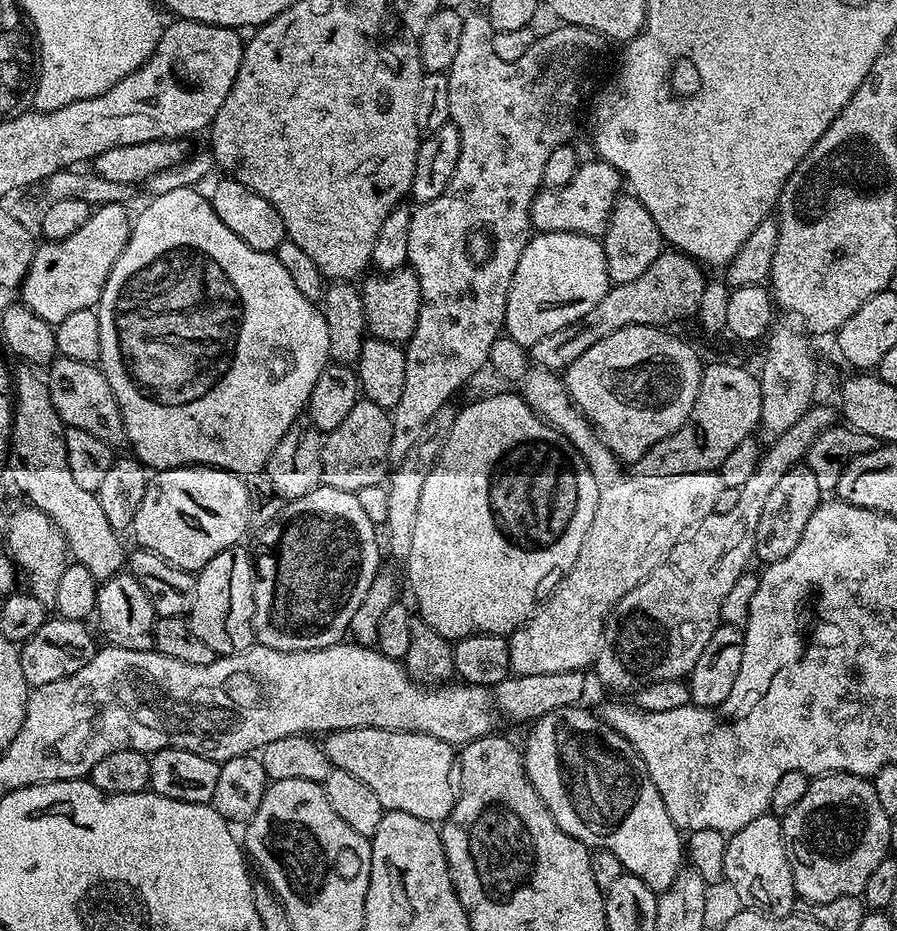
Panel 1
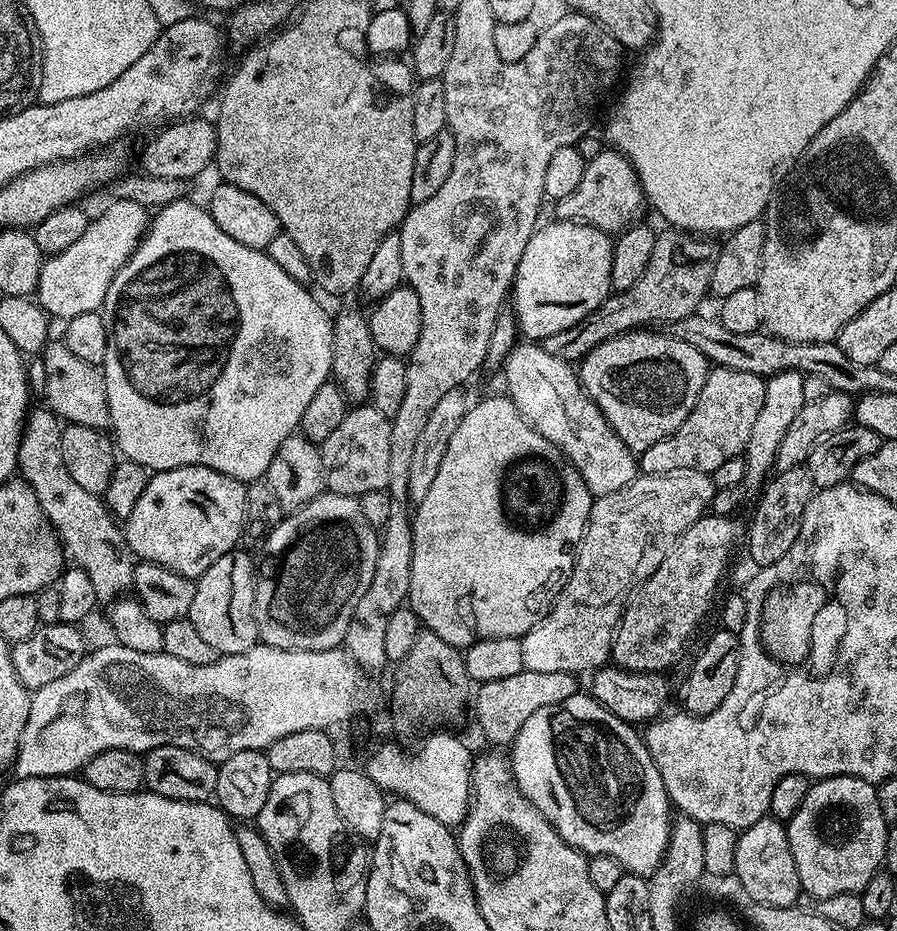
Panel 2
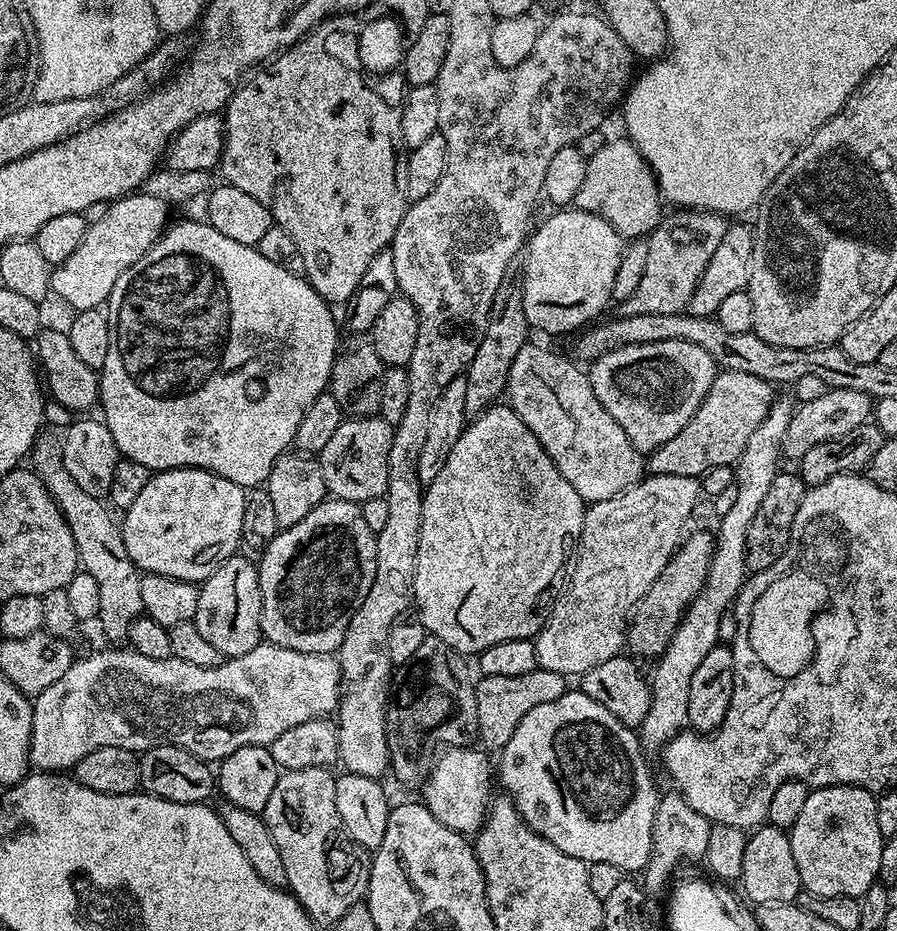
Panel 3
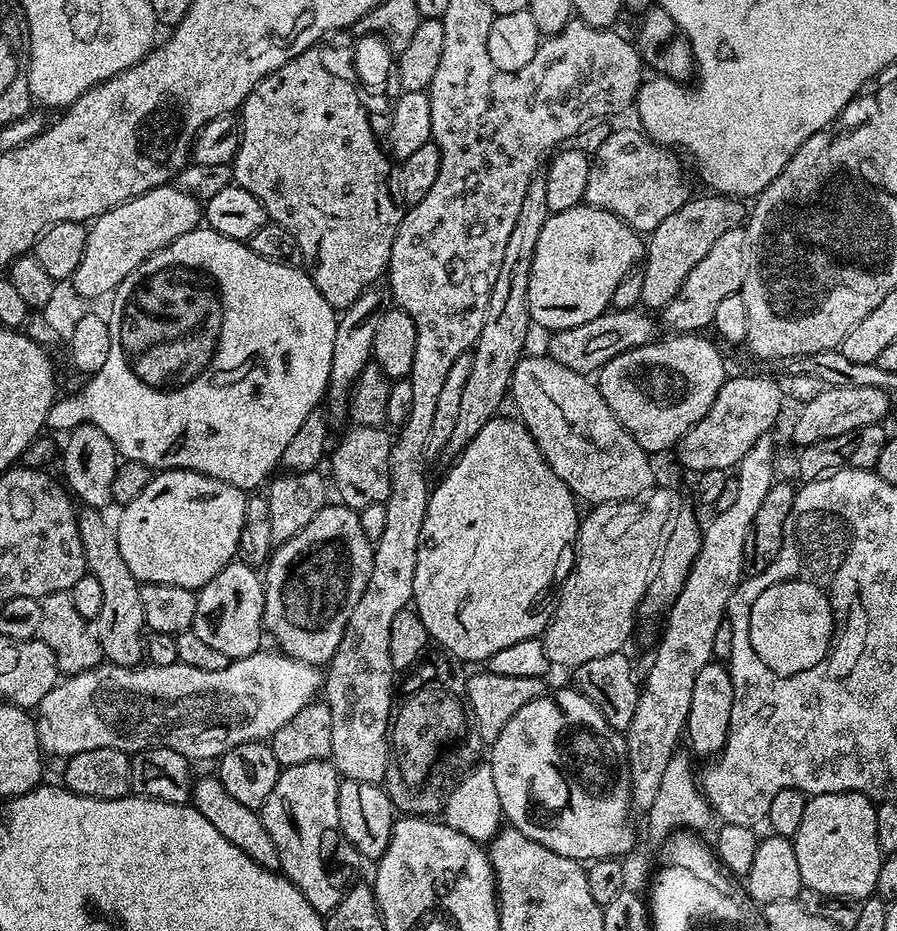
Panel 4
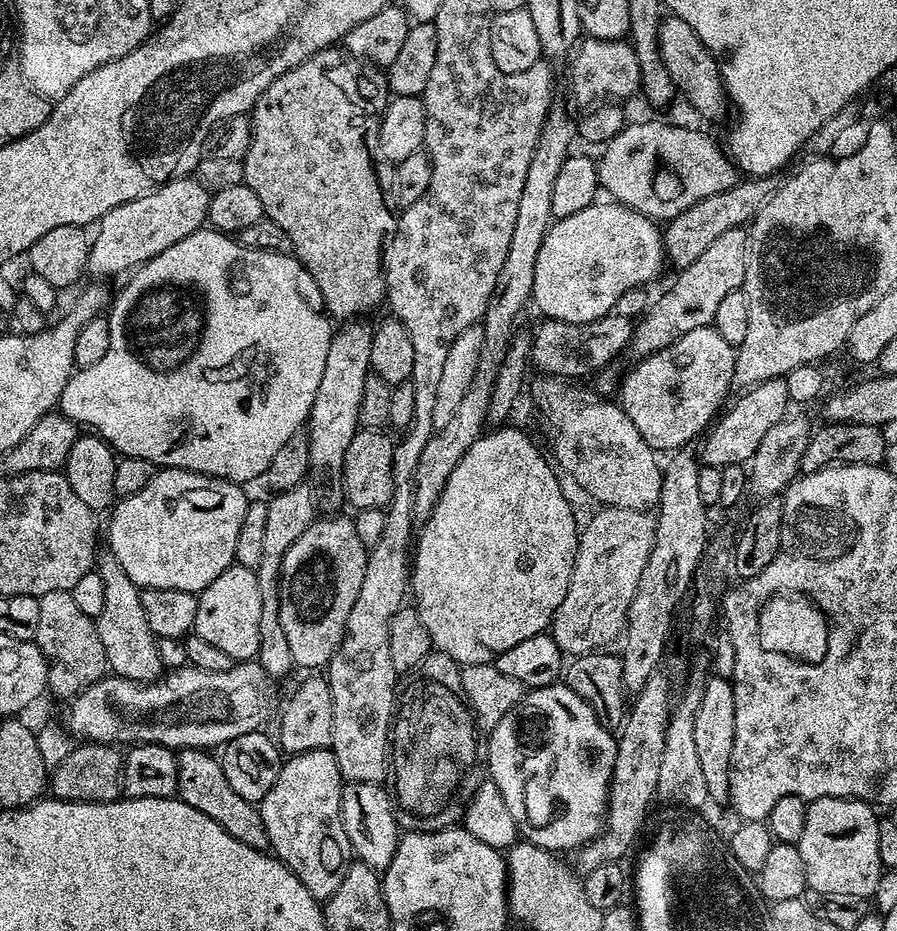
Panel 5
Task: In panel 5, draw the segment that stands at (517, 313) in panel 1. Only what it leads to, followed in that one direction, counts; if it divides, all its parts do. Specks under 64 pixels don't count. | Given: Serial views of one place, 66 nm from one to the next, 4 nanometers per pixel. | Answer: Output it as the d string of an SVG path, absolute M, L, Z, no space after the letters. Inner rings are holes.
M597 202L586 206L586 210L578 210L578 214L570 214L570 218L556 220L552 227L549 228L546 238L542 238L542 246L538 250L538 262L534 262L534 286L532 287L531 299L534 308L536 304L537 310L541 312L541 317L549 320L561 320L562 322L578 322L579 324L582 322L594 322L598 318L609 315L612 312L614 302L618 302L618 298L622 298L622 294L626 294L626 290L648 286L648 283L659 274L660 267L665 267L664 237L661 229L658 227L657 221L646 218L632 208L624 207L623 204L615 202L607 203Z

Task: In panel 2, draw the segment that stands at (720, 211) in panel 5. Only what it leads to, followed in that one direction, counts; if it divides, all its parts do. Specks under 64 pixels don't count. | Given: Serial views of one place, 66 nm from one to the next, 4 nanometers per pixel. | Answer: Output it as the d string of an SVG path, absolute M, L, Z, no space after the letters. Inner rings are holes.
M683 230L664 231L668 232L661 231L654 242L646 274L625 292L613 291L593 312L586 314L582 322L574 322L574 326L566 326L566 330L547 336L542 342L547 353L569 362L579 362L604 340L613 340L641 326L667 326L678 318L697 313L697 307L710 292L715 266L709 261L713 259L714 249L699 235Z

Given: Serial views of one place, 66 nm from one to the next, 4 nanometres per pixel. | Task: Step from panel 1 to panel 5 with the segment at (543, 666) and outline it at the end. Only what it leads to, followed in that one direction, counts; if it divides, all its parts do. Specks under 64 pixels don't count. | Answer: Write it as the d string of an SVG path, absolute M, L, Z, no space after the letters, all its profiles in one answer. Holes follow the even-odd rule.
M607 506L599 510L579 533L570 586L550 625L550 635L561 653L569 652L572 658L607 649L621 639L631 599L655 542L656 516L651 511Z

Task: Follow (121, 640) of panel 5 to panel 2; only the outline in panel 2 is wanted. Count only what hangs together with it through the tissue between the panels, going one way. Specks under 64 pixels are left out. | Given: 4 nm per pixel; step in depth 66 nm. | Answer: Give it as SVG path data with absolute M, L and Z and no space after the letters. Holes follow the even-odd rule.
M47 406L33 407L28 413L28 419L24 422L24 433L18 446L16 467L22 479L31 486L32 492L38 498L38 502L46 514L46 518L56 529L71 563L75 567L86 570L86 575L90 577L90 582L94 585L97 601L101 605L108 606L121 599L131 589L134 557L124 537L123 527L118 523L116 517L109 512L103 499L88 493L87 490L82 490L82 486L78 486L78 482L74 482L74 478L70 478L70 470L66 470L66 462L62 462L61 427L60 417L55 416Z

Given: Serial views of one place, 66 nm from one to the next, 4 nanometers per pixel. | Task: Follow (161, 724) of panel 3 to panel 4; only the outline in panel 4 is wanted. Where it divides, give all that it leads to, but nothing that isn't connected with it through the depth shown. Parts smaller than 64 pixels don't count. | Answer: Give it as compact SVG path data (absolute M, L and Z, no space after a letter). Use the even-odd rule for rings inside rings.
M261 650L241 660L233 660L226 670L194 670L177 662L174 666L145 663L127 668L102 662L97 668L61 679L38 706L36 729L40 746L52 756L69 757L86 750L113 748L135 754L143 748L178 750L190 762L215 761L230 749L251 740L267 741L302 706L313 703L322 688L322 672L317 665L298 662L279 651Z

